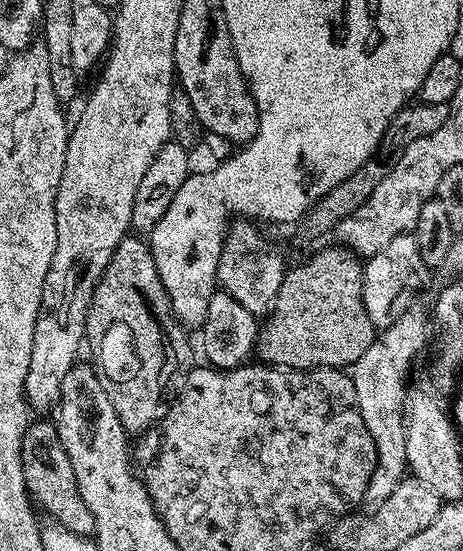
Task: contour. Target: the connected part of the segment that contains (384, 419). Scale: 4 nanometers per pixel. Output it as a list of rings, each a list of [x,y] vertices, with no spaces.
[[[418,306],[408,308],[401,314],[401,318],[397,318],[397,322],[393,322],[393,326],[382,329],[381,335],[371,343],[369,350],[365,350],[365,354],[361,354],[361,358],[357,358],[357,362],[349,369],[353,390],[357,390],[359,413],[377,450],[377,466],[373,470],[373,478],[369,478],[365,497],[366,503],[371,506],[385,502],[385,498],[397,490],[409,472],[405,454],[405,405],[409,399],[407,375],[411,372],[415,355],[427,344],[427,328],[429,332],[428,313],[426,316]]]

